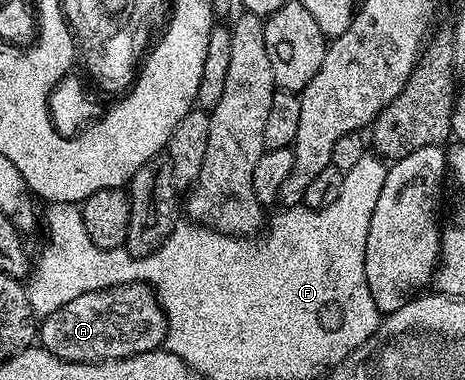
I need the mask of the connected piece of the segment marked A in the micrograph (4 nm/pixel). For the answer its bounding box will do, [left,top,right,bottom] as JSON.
[37,283,167,363]

